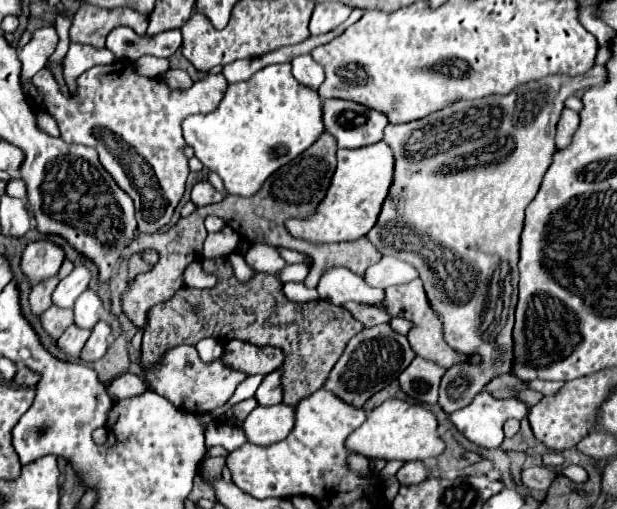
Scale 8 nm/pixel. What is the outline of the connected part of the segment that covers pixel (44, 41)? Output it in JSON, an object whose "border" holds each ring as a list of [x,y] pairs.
{"border":[[[45,26],[33,32],[31,40],[27,42],[27,46],[19,52],[19,60],[23,64],[23,72],[21,72],[21,84],[29,82],[49,60],[49,56],[53,54],[55,46],[57,46],[57,32],[53,26]]]}

